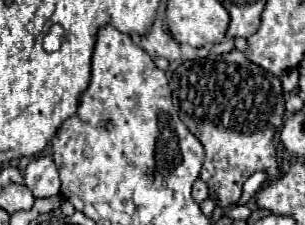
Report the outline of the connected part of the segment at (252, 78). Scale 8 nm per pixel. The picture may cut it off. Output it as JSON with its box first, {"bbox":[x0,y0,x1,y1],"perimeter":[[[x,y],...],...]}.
{"bbox":[169,49,285,209],"perimeter":[[[233,49],[219,57],[205,57],[197,61],[185,61],[175,67],[169,75],[169,89],[173,91],[173,101],[179,105],[179,117],[187,129],[203,143],[205,161],[201,169],[201,179],[209,187],[209,197],[215,199],[221,209],[229,209],[241,197],[241,187],[249,175],[255,171],[265,171],[269,179],[277,177],[277,157],[273,135],[283,123],[285,99],[281,89],[281,79],[259,65],[251,63],[243,51]]]}

